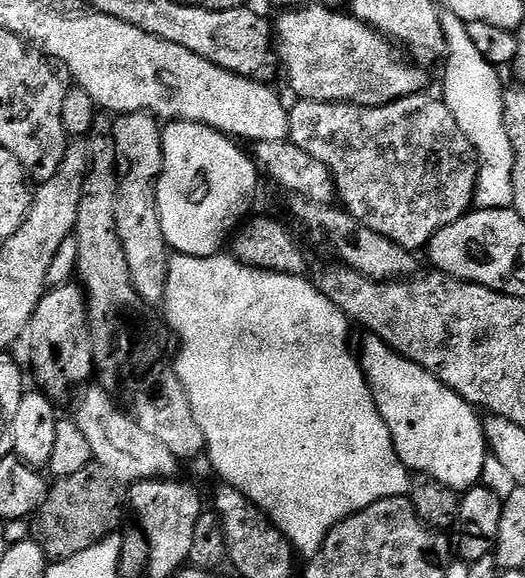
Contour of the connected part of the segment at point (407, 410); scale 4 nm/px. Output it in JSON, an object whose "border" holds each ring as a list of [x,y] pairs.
{"border":[[[366,333],[364,337],[361,350],[359,346],[361,370],[379,408],[379,416],[391,432],[393,447],[402,464],[414,475],[426,474],[428,478],[439,480],[439,484],[447,484],[447,488],[458,492],[478,485],[482,481],[481,473],[485,470],[487,459],[485,428],[482,419],[477,419],[478,411],[464,402],[454,390],[444,386],[434,374],[395,353],[383,340],[379,340],[379,336]]]}

